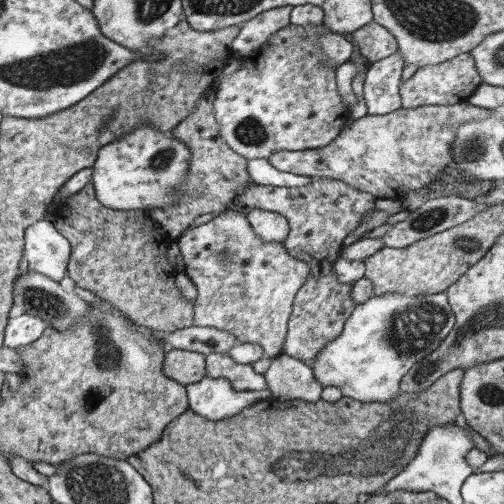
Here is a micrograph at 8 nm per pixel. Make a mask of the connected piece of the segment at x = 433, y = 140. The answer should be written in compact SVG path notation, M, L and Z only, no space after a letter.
M466 102L452 105L429 105L413 108L401 108L384 115L364 115L358 119L352 119L351 124L341 129L338 135L320 149L305 149L298 151L283 150L270 154L268 163L279 172L289 172L294 175L308 177L337 178L356 188L366 192L374 198L391 198L402 200L408 190L419 190L431 182L437 180L437 175L450 160L450 144L455 138L457 127L464 122L487 118L492 112L490 109L482 109Z

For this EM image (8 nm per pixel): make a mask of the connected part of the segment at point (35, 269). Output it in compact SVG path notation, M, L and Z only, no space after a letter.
M45 217L25 228L22 254L31 272L59 282L66 274L70 244L55 230L51 217Z

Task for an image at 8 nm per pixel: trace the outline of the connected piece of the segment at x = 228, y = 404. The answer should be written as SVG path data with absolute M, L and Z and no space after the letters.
M204 374L197 382L185 385L188 408L193 413L203 417L203 420L211 422L225 421L241 409L250 407L256 402L266 398L263 390L259 391L238 391L235 390L226 378L211 378Z

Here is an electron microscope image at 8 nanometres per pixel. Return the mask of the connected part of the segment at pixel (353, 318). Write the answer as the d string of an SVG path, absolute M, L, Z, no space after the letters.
M444 291L435 294L420 294L417 296L405 296L403 293L383 293L380 295L373 295L364 302L356 304L352 313L345 319L344 326L341 332L332 341L329 341L319 354L309 364L312 370L315 380L322 386L335 386L339 388L342 396L349 396L353 400L359 402L389 402L392 398L395 398L401 391L399 388L399 381L402 376L415 364L418 360L421 360L427 354L433 352L439 343L445 338L445 335L452 329L454 323L454 314L450 309L446 294Z

